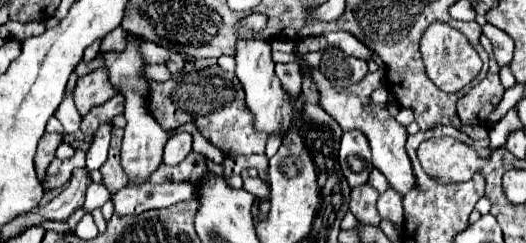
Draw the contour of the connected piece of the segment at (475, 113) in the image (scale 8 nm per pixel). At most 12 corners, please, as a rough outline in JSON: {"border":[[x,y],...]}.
{"border":[[492,43],[488,75],[458,99],[458,117],[466,125],[486,125],[488,113],[504,95]]}

